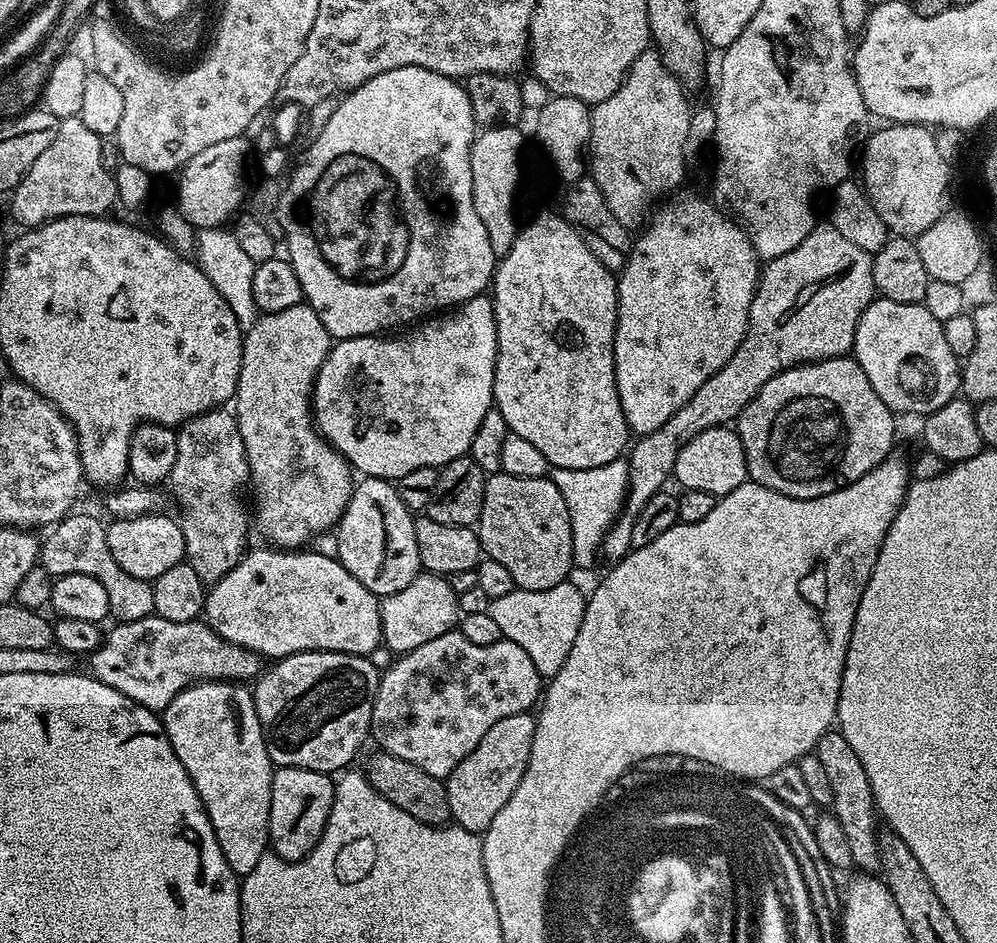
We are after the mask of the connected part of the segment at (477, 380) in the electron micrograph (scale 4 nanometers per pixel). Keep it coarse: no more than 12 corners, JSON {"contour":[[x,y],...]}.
{"contour":[[481,294],[336,340],[316,431],[365,477],[468,455],[494,406]]}

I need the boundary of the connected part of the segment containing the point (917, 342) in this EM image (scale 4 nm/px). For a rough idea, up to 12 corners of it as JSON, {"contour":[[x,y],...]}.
{"contour":[[873,299],[851,355],[893,413],[957,399],[961,361],[923,304]]}

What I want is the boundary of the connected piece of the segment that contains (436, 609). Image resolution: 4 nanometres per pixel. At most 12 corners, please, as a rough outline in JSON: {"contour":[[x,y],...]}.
{"contour":[[421,571],[380,600],[383,647],[418,650],[453,631],[460,597]]}

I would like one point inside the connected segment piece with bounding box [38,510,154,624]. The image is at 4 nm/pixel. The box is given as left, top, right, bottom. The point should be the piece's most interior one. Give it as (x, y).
(77, 545)

